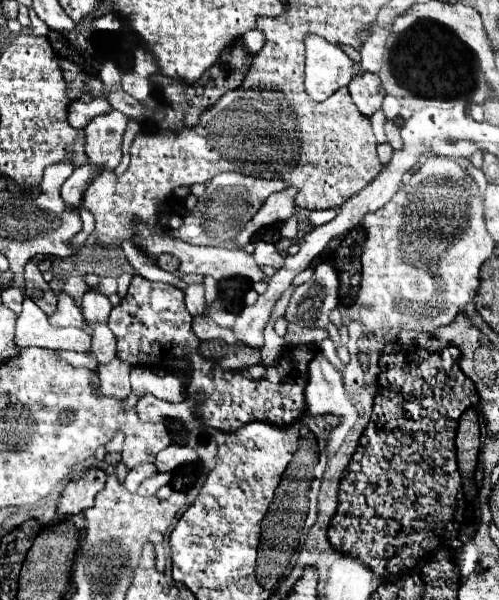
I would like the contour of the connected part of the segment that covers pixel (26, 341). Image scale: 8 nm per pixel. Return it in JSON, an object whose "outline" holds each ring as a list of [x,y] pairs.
{"outline":[[[26,297],[22,303],[21,315],[17,317],[17,337],[19,347],[45,347],[45,349],[71,349],[89,351],[91,335],[77,327],[57,329],[47,323],[47,315]]]}

